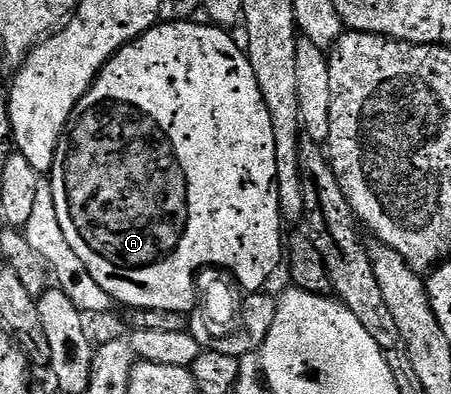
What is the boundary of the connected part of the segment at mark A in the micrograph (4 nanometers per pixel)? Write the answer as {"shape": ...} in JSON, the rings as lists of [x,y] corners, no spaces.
{"shape":[[[173,21],[159,22],[157,25],[145,31],[144,34],[133,39],[126,47],[122,47],[114,54],[113,57],[102,67],[101,73],[95,77],[94,83],[88,89],[88,93],[84,93],[84,97],[80,97],[80,101],[76,105],[76,109],[70,114],[70,120],[66,122],[66,128],[62,131],[62,136],[58,142],[56,149],[56,157],[52,169],[48,173],[48,178],[52,187],[52,198],[55,202],[57,220],[60,221],[60,228],[64,231],[64,236],[71,245],[73,252],[84,265],[88,272],[91,273],[97,285],[100,285],[104,292],[108,293],[115,304],[123,303],[126,309],[164,309],[165,311],[184,311],[193,312],[196,307],[196,276],[203,269],[226,268],[237,279],[238,286],[243,292],[261,292],[266,287],[265,283],[274,275],[274,270],[278,267],[278,262],[284,259],[284,235],[282,239],[282,227],[284,228],[284,220],[280,213],[280,201],[278,200],[278,182],[276,181],[276,137],[272,137],[272,117],[268,113],[268,105],[264,105],[262,94],[260,93],[260,85],[256,85],[256,73],[252,73],[252,65],[247,57],[245,50],[233,39],[229,30],[213,25],[207,25],[202,21]]]}

